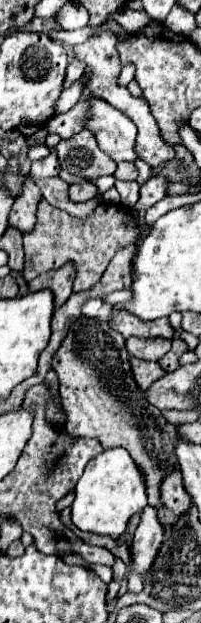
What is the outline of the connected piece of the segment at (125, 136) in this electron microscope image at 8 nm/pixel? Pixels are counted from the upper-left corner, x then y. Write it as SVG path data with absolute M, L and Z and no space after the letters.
M90 95L86 101L88 119L84 121L84 129L94 133L100 149L108 153L116 163L136 161L136 125L124 113L94 95Z

